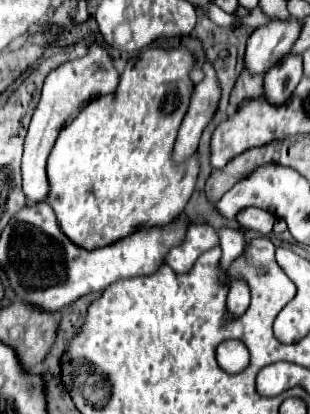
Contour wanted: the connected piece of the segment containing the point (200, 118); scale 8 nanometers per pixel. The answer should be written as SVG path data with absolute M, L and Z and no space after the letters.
M204 64L202 70L204 70L204 80L194 86L184 122L180 124L180 130L174 142L172 160L176 164L182 164L196 152L200 136L204 128L210 124L210 120L214 118L222 98L222 88L220 88L216 70L210 64Z

